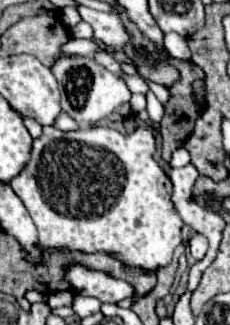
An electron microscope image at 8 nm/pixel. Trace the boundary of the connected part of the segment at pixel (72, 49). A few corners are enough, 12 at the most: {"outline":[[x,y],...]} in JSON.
{"outline":[[71,38],[64,54],[93,56],[101,50],[92,40]]}

